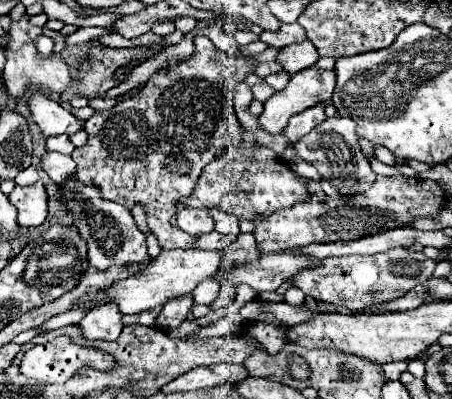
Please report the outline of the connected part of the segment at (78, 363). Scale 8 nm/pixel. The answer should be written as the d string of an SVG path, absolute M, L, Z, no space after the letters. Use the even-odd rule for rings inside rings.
M55 337L53 341L45 343L45 345L35 345L33 349L29 349L23 355L21 373L25 377L31 377L41 383L65 383L69 377L73 377L73 373L77 373L77 369L85 367L85 365L105 371L105 369L111 369L115 365L115 361L111 355L107 355L103 351L91 349L91 347L79 347L79 345L71 343L69 337Z

